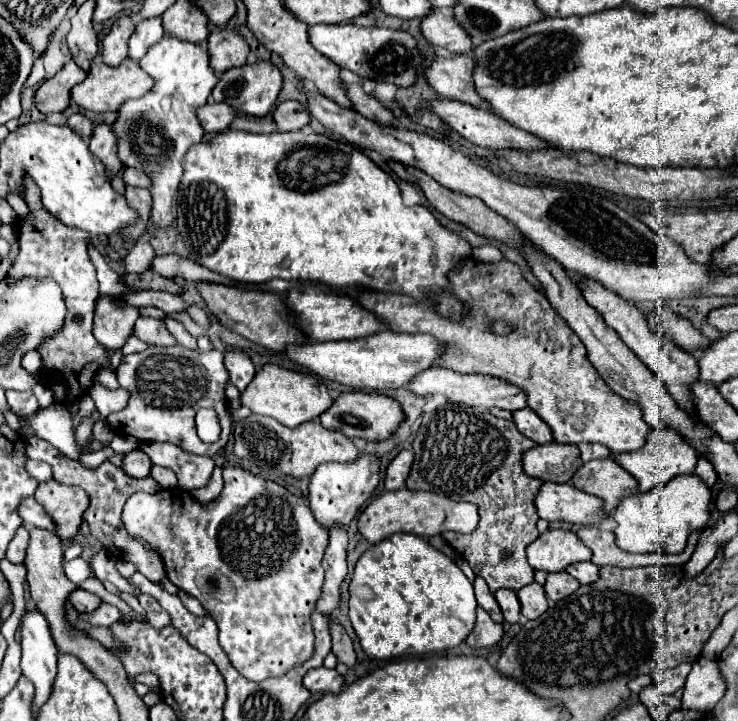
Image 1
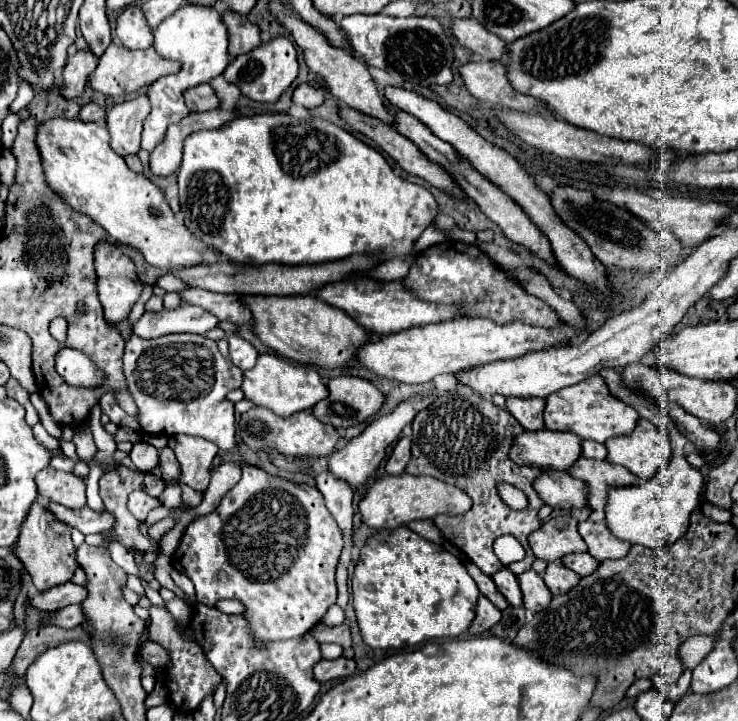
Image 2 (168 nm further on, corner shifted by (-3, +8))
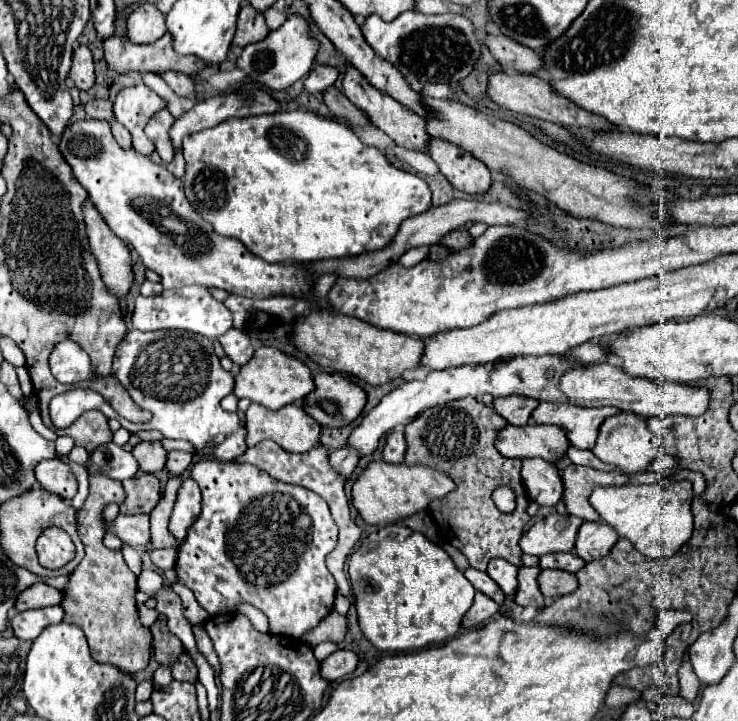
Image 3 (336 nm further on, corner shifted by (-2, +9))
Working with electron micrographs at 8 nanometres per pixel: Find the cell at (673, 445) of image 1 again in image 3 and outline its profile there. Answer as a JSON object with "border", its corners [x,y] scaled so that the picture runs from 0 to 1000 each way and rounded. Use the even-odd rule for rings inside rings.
{"border":[[[840,573],[818,584],[818,589],[813,592],[808,620],[802,626],[818,642],[827,642],[837,653],[856,659],[856,656],[873,656],[878,645],[883,642],[883,637],[894,628],[894,623],[897,623],[897,612],[881,601],[873,578],[859,576],[859,573]]]}

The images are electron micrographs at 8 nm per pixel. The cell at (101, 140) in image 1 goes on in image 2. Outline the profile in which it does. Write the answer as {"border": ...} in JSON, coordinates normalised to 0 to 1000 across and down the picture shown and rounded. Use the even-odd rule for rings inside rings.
{"border":[[[188,130],[175,141],[156,144],[145,158],[145,178],[150,186],[150,205],[164,214],[186,214],[191,208],[194,166],[202,161],[205,144],[199,130]]]}

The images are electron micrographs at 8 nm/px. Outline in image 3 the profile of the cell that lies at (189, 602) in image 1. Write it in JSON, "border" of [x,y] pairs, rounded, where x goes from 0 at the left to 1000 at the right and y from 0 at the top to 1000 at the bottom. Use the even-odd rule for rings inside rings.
{"border":[[[325,836],[325,839],[320,842],[320,850],[336,856],[350,875],[363,875],[363,859],[360,859],[360,853],[358,853],[352,845],[347,845],[347,842],[336,839],[336,836]]]}

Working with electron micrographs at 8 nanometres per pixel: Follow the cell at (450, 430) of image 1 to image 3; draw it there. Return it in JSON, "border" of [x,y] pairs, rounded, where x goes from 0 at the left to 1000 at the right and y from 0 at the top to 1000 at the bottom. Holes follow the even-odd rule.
{"border":[[[631,551],[631,553],[618,553],[618,556],[607,556],[602,562],[585,564],[575,573],[569,573],[564,581],[558,581],[550,589],[550,634],[547,642],[550,645],[577,645],[577,648],[588,648],[591,653],[602,653],[615,670],[618,678],[610,682],[602,692],[589,692],[581,700],[580,709],[585,714],[585,720],[591,723],[596,739],[621,761],[631,770],[634,781],[642,789],[659,792],[664,775],[686,775],[688,781],[707,786],[707,761],[705,761],[705,745],[710,742],[710,731],[718,723],[718,714],[713,712],[713,703],[718,698],[707,662],[705,662],[705,650],[707,650],[707,639],[702,637],[686,637],[680,634],[672,620],[669,620],[669,609],[675,603],[678,595],[683,595],[688,589],[688,584],[672,573],[669,564],[661,564],[656,559],[650,559],[642,551]],[[675,673],[688,673],[699,681],[702,689],[702,700],[707,703],[707,714],[683,714],[680,709],[672,706],[672,700],[667,698],[664,687]]]}

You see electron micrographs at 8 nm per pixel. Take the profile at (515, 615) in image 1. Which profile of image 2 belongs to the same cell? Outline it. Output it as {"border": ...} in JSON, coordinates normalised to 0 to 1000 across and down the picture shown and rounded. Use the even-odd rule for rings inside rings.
{"border":[[[679,788],[676,793],[668,796],[668,807],[673,810],[676,821],[687,829],[687,835],[692,840],[706,840],[706,818],[703,818],[703,807],[701,799],[690,791],[690,788]]]}

